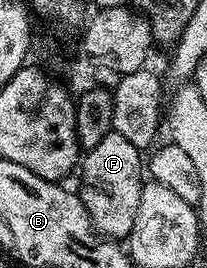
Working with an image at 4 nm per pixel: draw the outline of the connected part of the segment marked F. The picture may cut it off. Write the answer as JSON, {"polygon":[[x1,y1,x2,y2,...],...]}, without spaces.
{"polygon":[[115,133,108,134,103,136,100,144,95,144,95,148,91,148,84,155,79,166,80,174,81,190,79,189,79,197,81,203,87,208,89,218,93,221,93,227,110,240,128,239,131,224,135,224,135,212,139,208,139,196,143,185,142,151,137,150,135,144,131,144,131,140,125,139,124,136]]}

